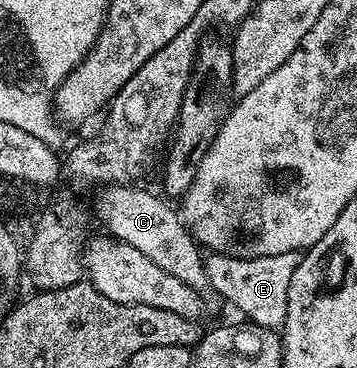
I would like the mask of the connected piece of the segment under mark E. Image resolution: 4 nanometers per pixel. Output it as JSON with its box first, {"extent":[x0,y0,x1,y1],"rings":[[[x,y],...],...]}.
{"extent":[204,251,301,330],"rings":[[[213,251],[204,258],[205,269],[210,277],[216,296],[226,297],[241,313],[246,313],[248,320],[258,329],[280,330],[285,323],[287,315],[287,303],[289,302],[289,288],[297,276],[297,264],[301,262],[301,253],[284,253],[283,255],[267,255],[255,257],[252,255],[240,255],[232,257],[229,251]]]}

